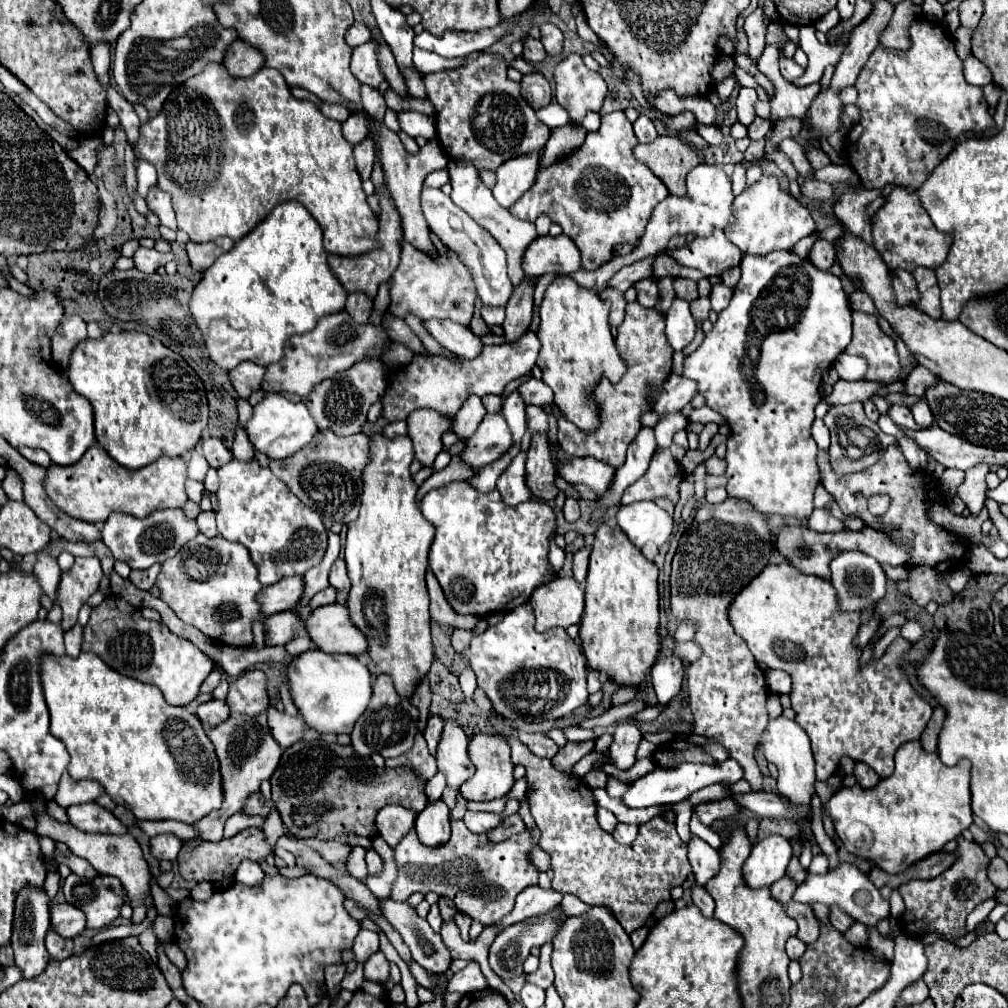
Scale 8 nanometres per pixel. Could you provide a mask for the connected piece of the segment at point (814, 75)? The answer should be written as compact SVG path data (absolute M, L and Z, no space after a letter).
M808 25L808 27L802 27L799 30L800 47L805 50L808 56L808 69L804 71L804 75L800 79L796 79L792 85L796 87L804 87L804 85L810 85L810 83L816 83L822 75L824 75L824 69L828 65L836 65L840 55L842 55L842 43L838 43L836 47L832 45L822 45L816 35L814 35L814 25Z

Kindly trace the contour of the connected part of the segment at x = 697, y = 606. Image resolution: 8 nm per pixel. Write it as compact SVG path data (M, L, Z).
M726 499L724 503L718 505L706 503L698 507L692 525L680 537L678 551L672 559L672 579L670 579L672 613L676 615L678 621L682 619L698 621L698 633L694 641L704 651L704 655L698 661L690 663L688 667L688 691L690 691L690 709L694 713L694 733L716 739L716 743L724 745L730 751L730 757L736 759L744 769L744 779L752 785L752 791L762 789L762 773L754 761L754 747L760 741L764 727L768 725L766 713L768 685L766 675L756 665L744 639L740 639L732 631L732 625L728 621L728 605L732 603L734 595L740 593L740 589L768 565L770 553L772 553L772 531L766 519L758 511L752 511L748 503L736 503L734 499Z

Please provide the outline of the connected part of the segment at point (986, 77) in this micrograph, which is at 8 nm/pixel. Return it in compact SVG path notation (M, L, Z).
M970 55L964 61L964 77L970 85L976 85L976 87L986 87L988 83L992 83L992 75L988 67L982 61L978 61L974 55Z

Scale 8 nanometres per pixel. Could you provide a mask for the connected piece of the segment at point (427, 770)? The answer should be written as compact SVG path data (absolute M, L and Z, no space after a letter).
M418 733L414 737L414 745L410 751L406 751L400 757L388 759L386 761L388 767L400 767L400 765L408 765L416 771L416 775L420 775L420 779L430 779L436 773L436 759L428 753L428 747L424 743L424 735Z

